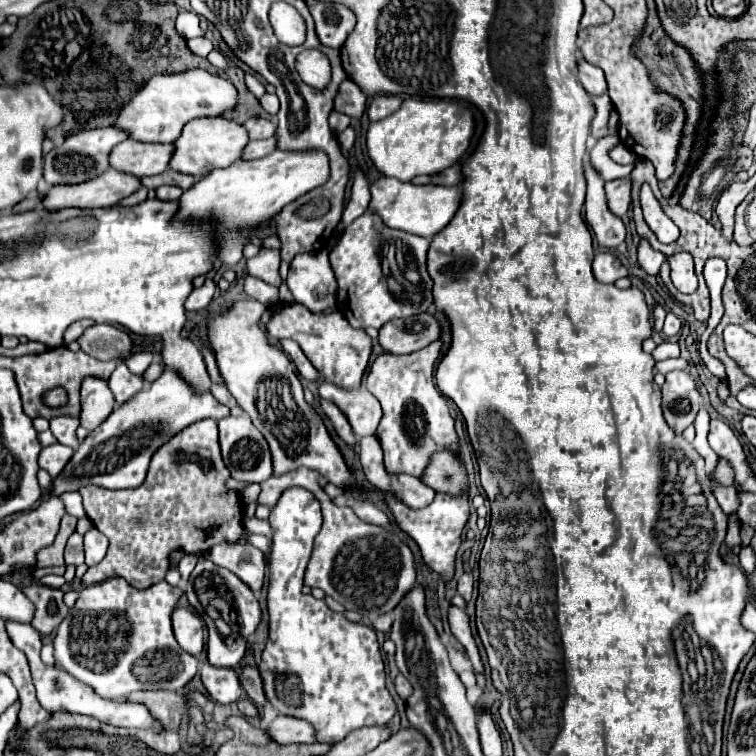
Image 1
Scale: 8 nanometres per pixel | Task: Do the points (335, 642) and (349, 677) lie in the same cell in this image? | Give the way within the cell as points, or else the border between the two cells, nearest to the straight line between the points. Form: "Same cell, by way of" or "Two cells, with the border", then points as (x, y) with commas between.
Same cell, by way of (350, 658)

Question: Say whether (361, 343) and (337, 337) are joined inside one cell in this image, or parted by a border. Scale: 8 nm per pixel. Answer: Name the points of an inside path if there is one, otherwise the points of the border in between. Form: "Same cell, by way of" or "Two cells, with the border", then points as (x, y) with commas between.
Same cell, by way of (349, 339)

